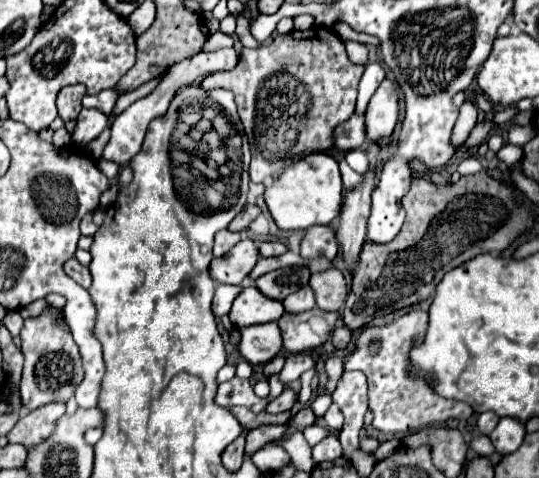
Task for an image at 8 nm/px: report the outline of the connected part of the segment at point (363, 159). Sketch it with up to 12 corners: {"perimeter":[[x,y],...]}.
{"perimeter":[[361,149],[345,155],[351,169],[363,173],[369,165],[367,155]]}

